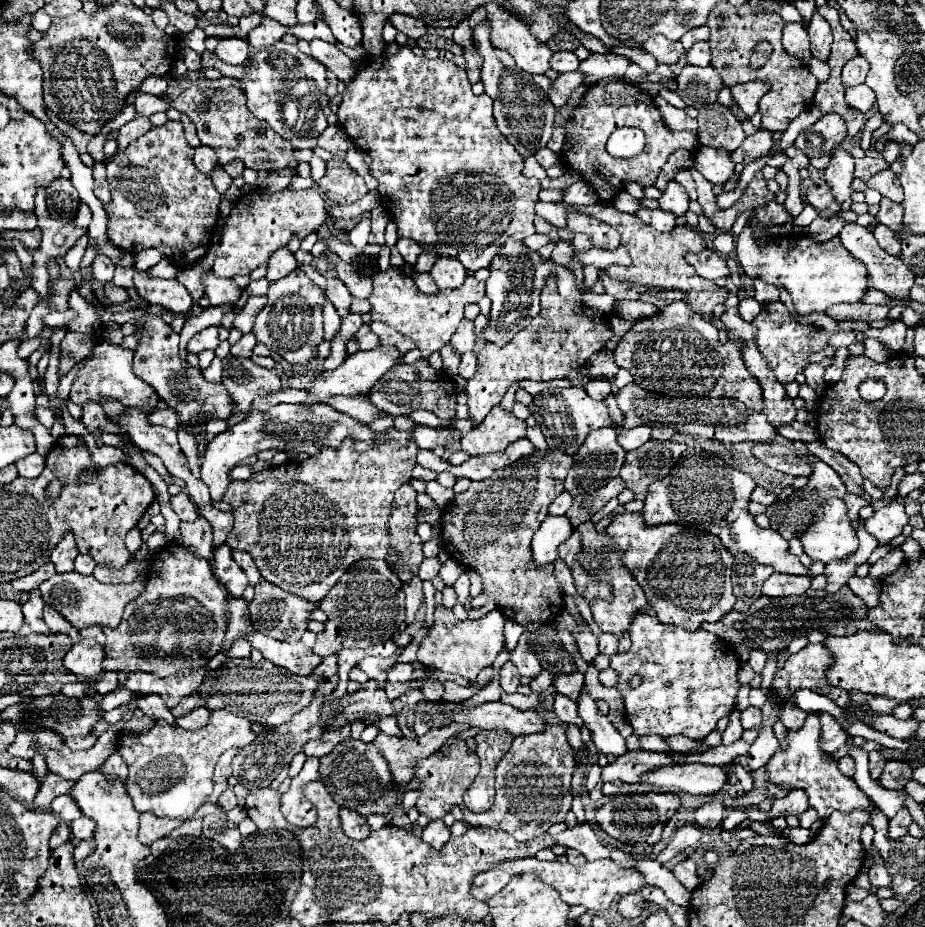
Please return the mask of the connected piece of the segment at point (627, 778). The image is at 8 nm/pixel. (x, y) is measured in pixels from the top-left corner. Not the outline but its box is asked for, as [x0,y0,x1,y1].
[603,750,671,782]

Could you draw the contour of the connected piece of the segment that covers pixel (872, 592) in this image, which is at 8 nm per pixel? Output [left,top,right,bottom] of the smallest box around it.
[847,576,879,608]

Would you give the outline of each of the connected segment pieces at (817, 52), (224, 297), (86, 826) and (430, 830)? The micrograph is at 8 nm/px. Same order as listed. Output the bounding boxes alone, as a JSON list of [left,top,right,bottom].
[[807,12,831,60],[203,270,242,306],[71,816,95,840],[423,820,451,848]]

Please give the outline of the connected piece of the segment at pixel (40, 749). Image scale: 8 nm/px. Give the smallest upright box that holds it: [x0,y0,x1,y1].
[25,720,117,782]

